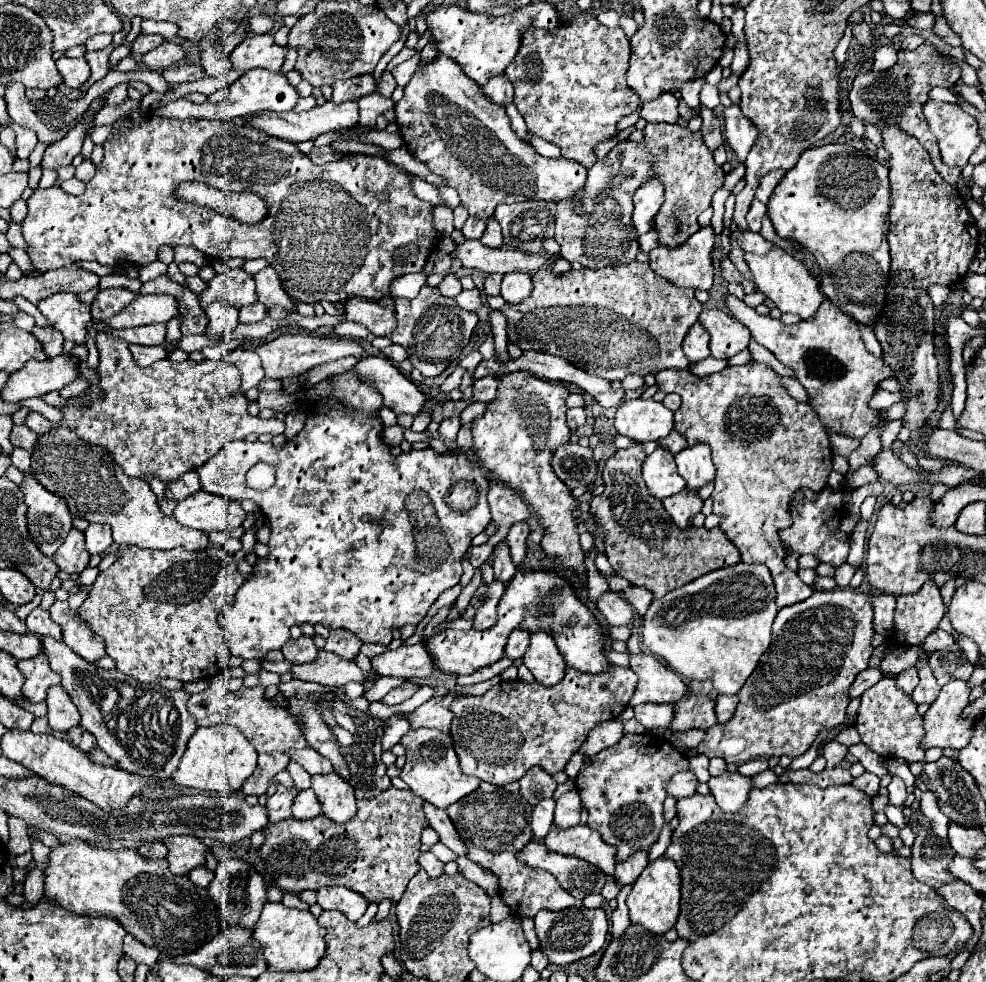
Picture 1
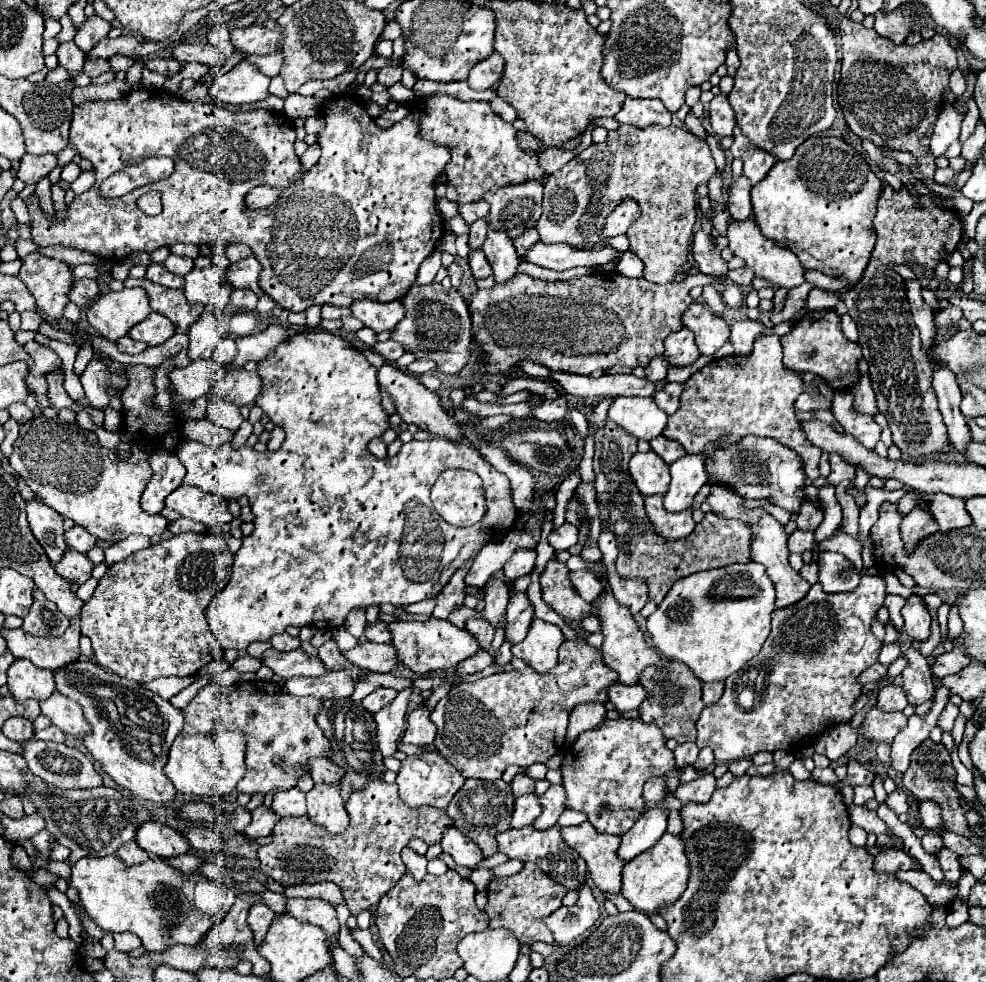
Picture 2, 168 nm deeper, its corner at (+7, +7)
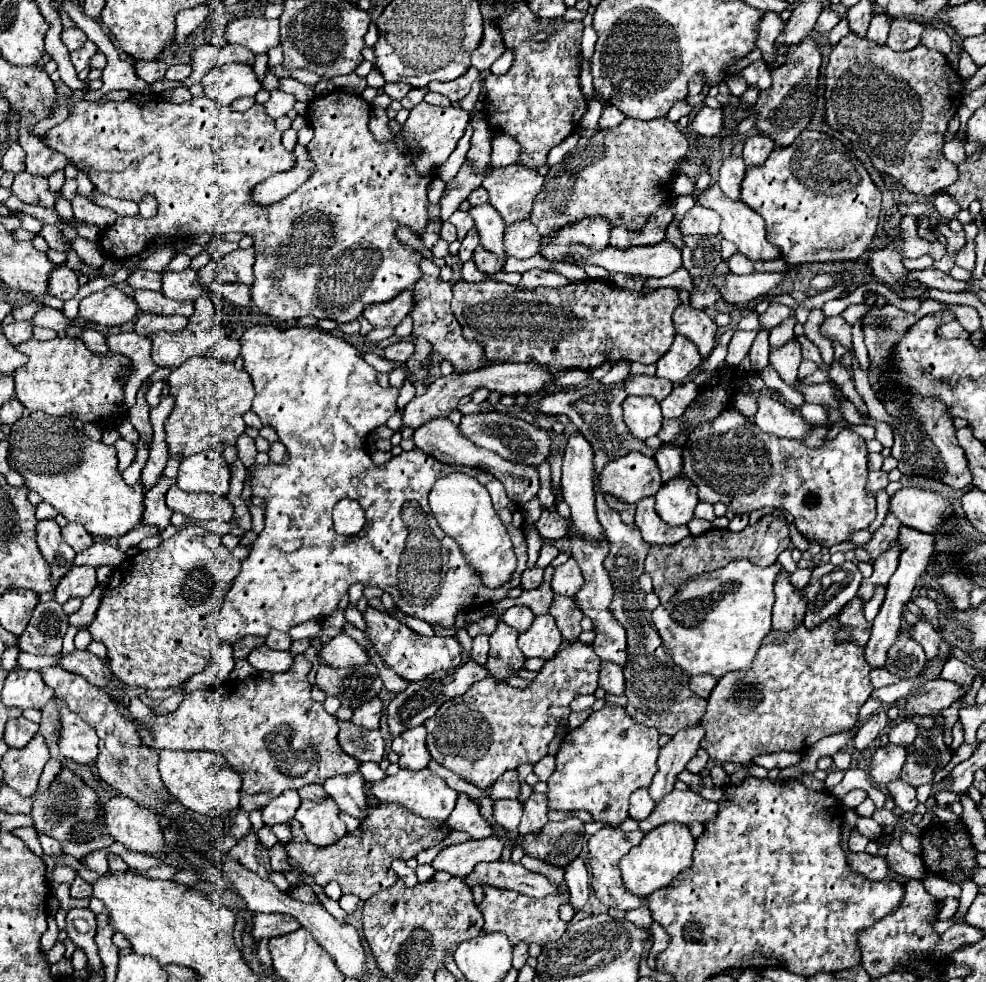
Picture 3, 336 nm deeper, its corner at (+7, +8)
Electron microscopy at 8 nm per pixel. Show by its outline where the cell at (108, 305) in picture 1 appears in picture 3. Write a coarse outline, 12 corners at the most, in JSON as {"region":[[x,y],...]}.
{"region":[[52,272],[52,296],[70,300],[80,290],[78,272]]}

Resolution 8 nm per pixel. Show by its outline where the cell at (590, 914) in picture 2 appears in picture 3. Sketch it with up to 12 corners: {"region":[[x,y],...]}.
{"region":[[582,858],[566,868],[570,906],[580,910],[590,898],[588,868]]}

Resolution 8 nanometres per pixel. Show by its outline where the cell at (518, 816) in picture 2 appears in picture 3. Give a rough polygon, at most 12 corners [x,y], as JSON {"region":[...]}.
{"region":[[494,802],[494,820],[512,834],[518,830],[524,802]]}

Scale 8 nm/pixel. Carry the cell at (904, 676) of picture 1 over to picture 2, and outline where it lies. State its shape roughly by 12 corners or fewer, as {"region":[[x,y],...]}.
{"region":[[894,683],[880,689],[884,711],[902,711],[908,705],[904,689]]}

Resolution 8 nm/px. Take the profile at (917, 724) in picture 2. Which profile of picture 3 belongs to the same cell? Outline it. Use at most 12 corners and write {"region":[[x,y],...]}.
{"region":[[888,742],[872,756],[870,778],[884,786],[902,776],[906,748]]}

